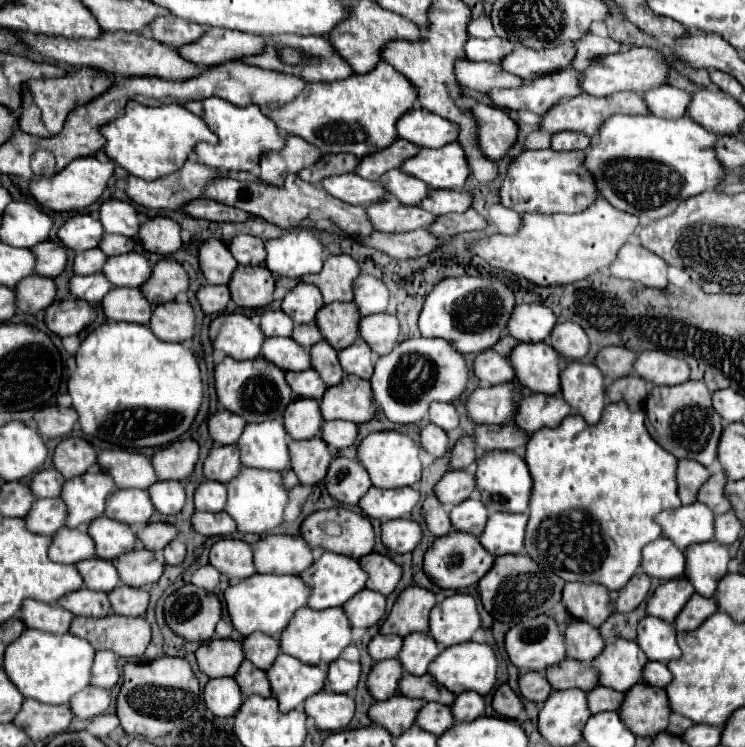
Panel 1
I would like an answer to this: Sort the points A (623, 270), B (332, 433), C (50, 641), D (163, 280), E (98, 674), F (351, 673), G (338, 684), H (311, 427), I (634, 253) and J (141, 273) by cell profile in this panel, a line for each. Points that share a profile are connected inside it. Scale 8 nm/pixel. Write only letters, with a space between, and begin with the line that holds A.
A I
B
C
D
E
F G
H
J

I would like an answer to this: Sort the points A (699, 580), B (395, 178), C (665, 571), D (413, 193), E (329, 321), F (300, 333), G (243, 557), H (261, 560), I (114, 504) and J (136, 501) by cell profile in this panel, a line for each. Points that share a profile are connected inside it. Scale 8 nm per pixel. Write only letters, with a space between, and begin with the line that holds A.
A
B D
C
E
F
G
H
I J

